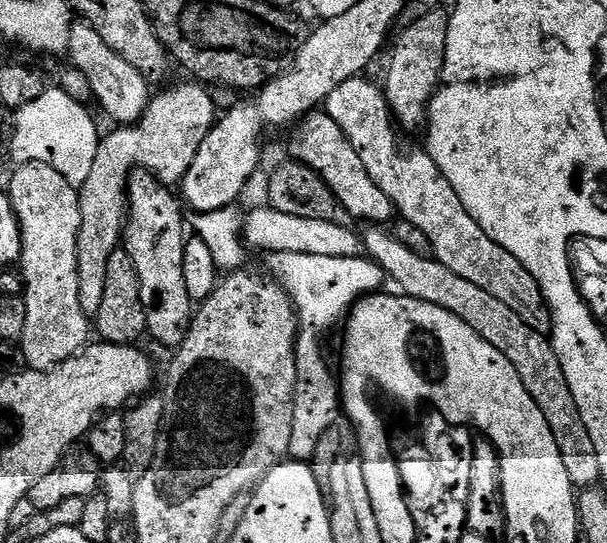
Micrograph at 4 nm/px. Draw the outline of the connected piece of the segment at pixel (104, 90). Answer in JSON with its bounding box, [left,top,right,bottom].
[68,22,152,125]

